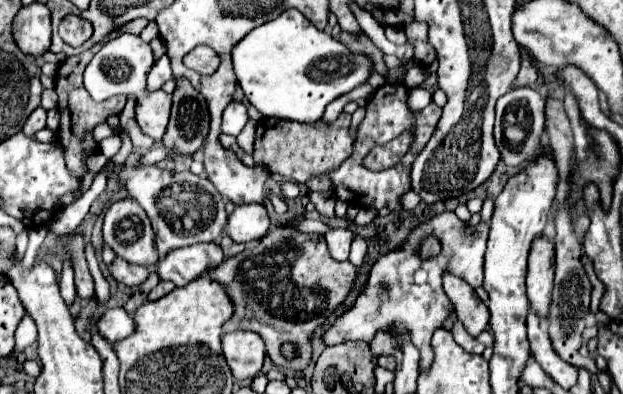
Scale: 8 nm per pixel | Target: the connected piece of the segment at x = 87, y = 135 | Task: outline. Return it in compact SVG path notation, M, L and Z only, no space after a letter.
M138 18L138 20L132 20L128 22L126 26L122 26L120 30L112 32L110 36L106 36L102 42L99 42L78 54L78 56L70 56L64 60L64 64L58 68L58 74L56 74L56 94L58 94L58 112L60 112L60 128L58 128L58 142L60 146L64 148L64 160L66 160L66 168L74 174L74 176L82 176L86 172L86 158L96 154L98 152L98 142L94 140L94 128L102 122L106 122L108 116L112 114L120 114L124 110L124 104L126 104L126 98L124 96L116 96L116 98L110 98L106 102L94 102L90 100L90 94L86 92L84 84L82 84L82 72L86 68L86 64L92 60L92 56L96 54L102 48L102 46L111 39L114 39L118 32L130 32L130 34L140 34L142 28L148 24L146 18Z

